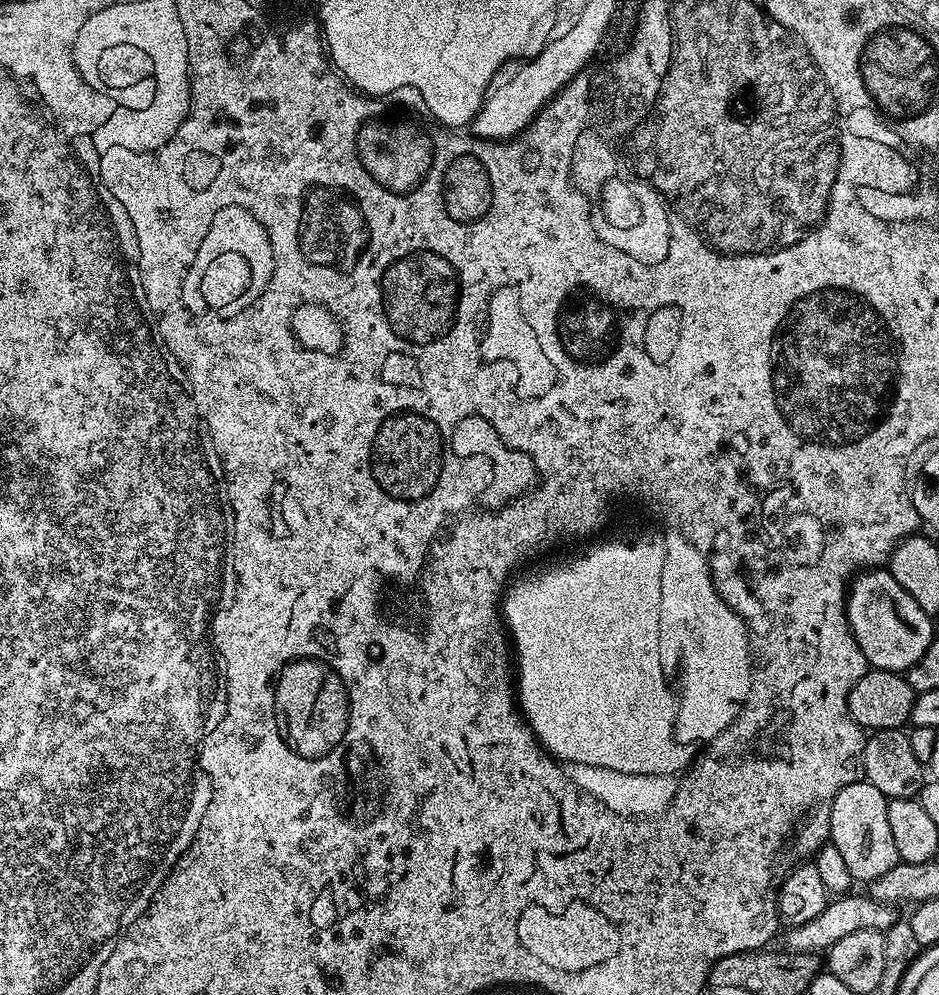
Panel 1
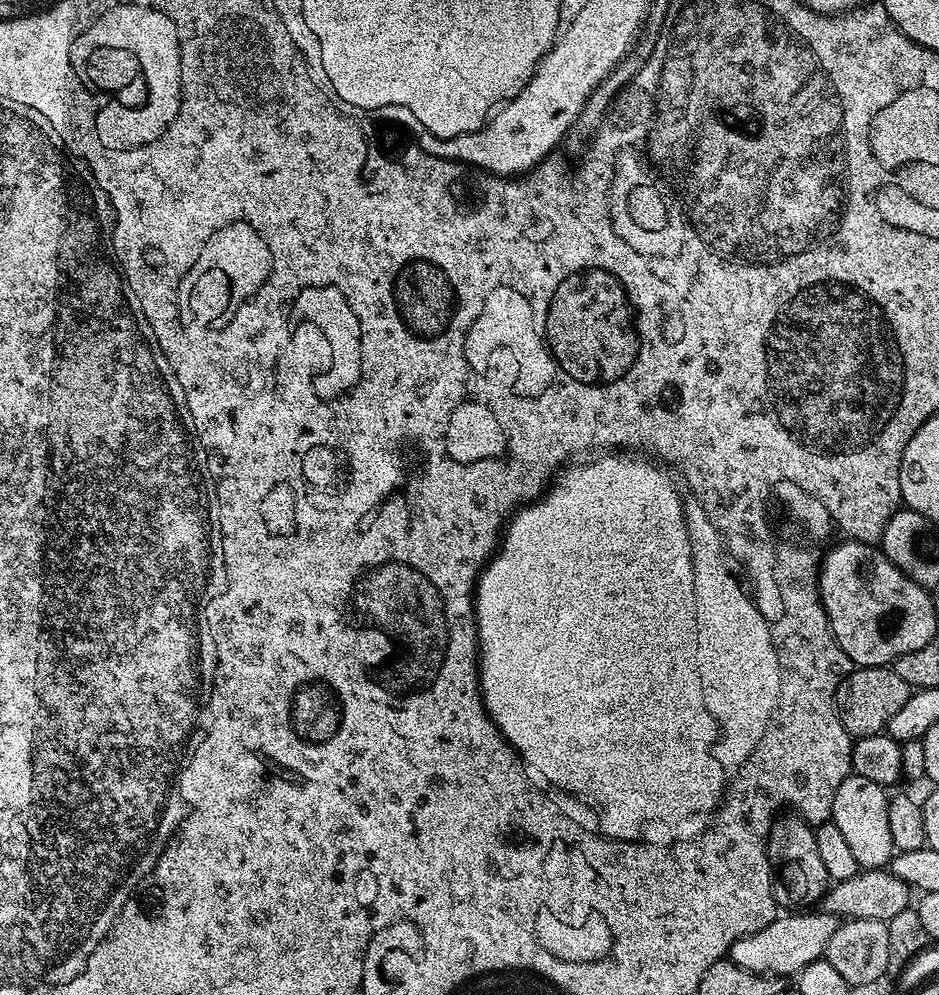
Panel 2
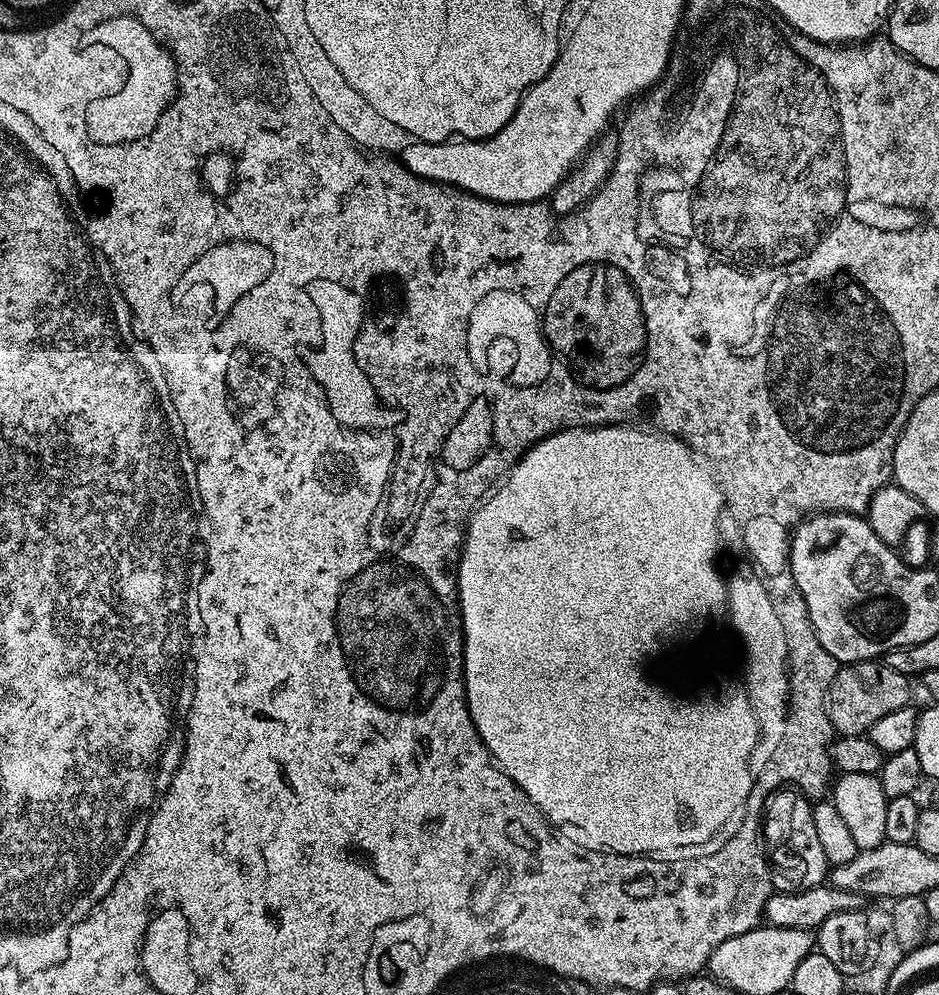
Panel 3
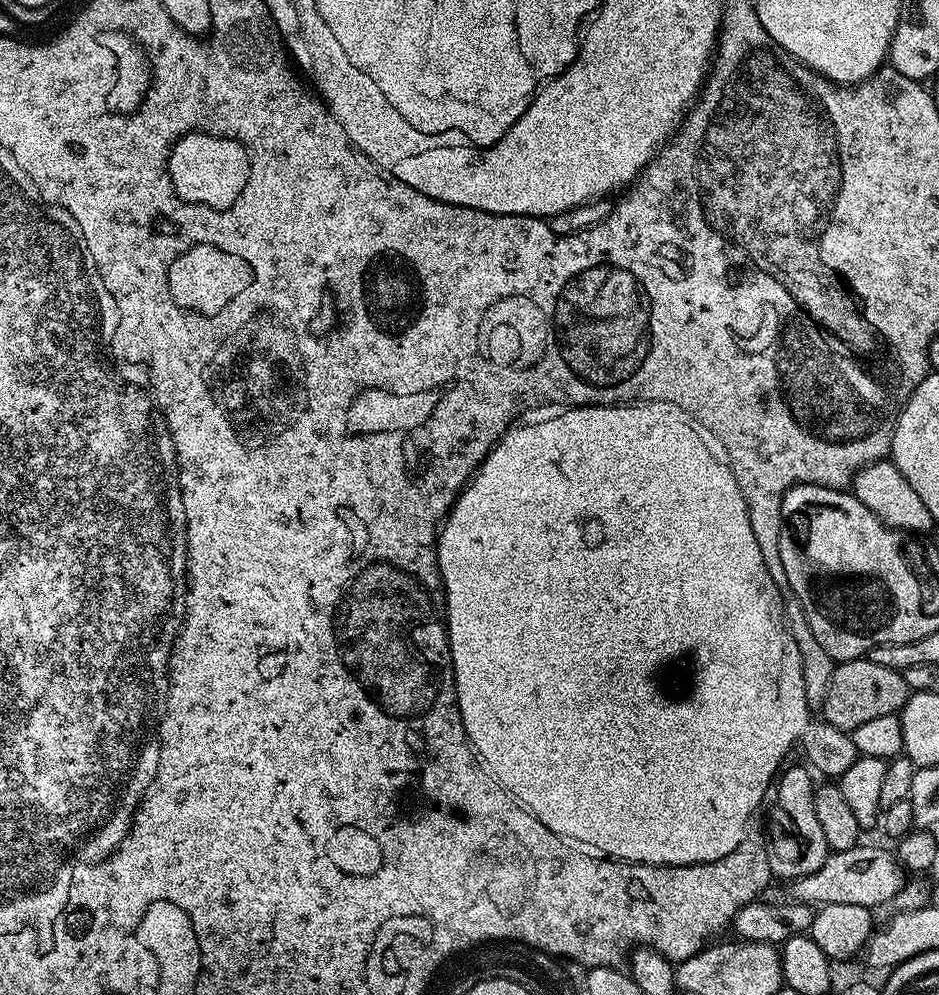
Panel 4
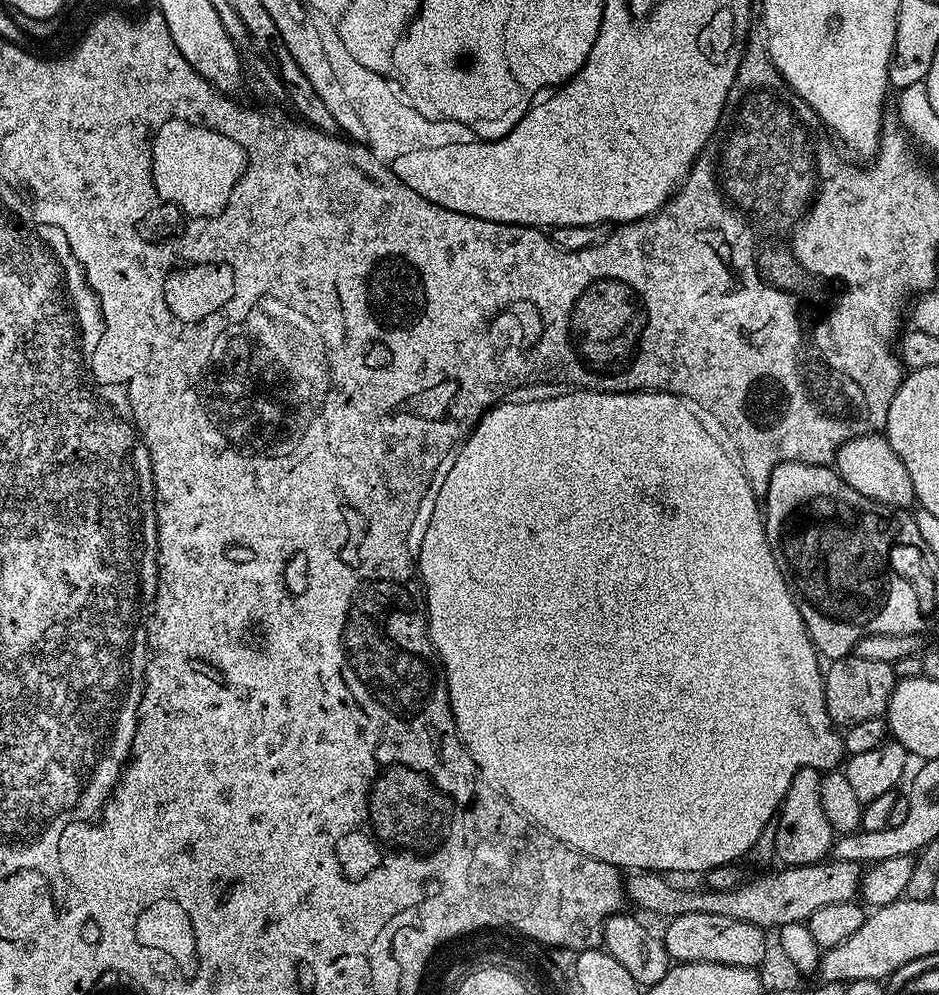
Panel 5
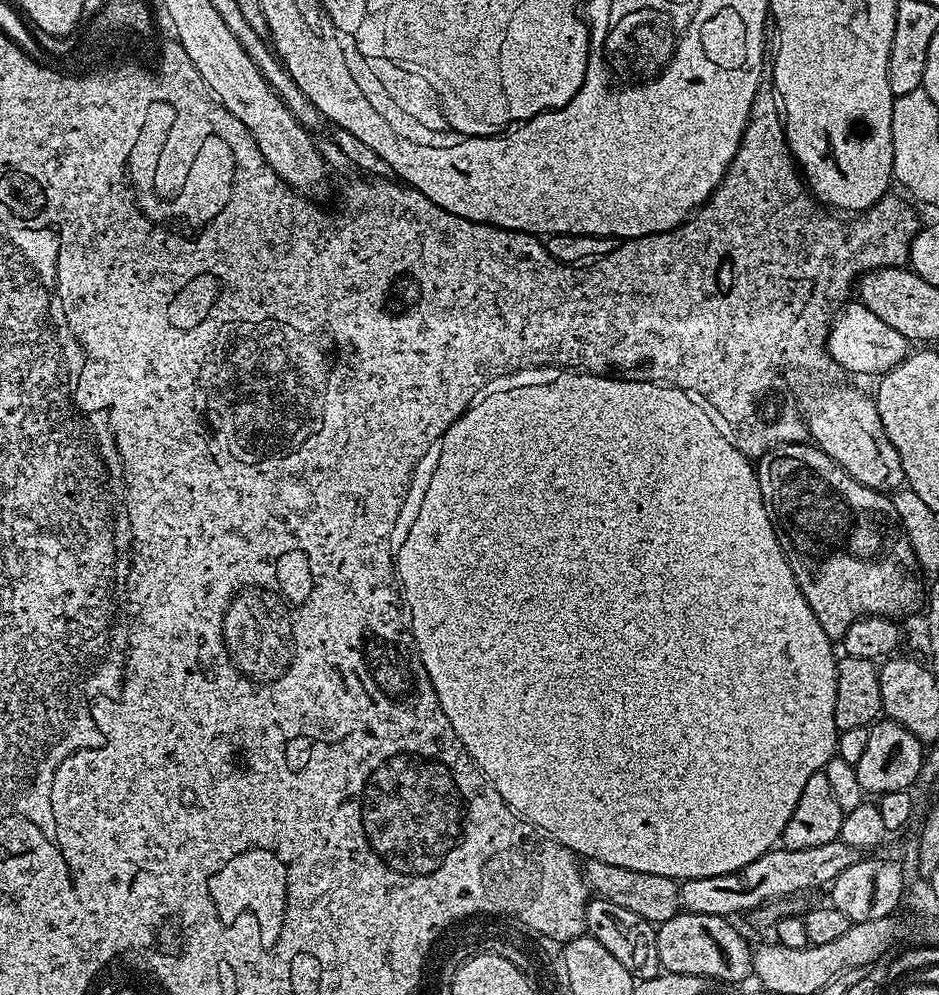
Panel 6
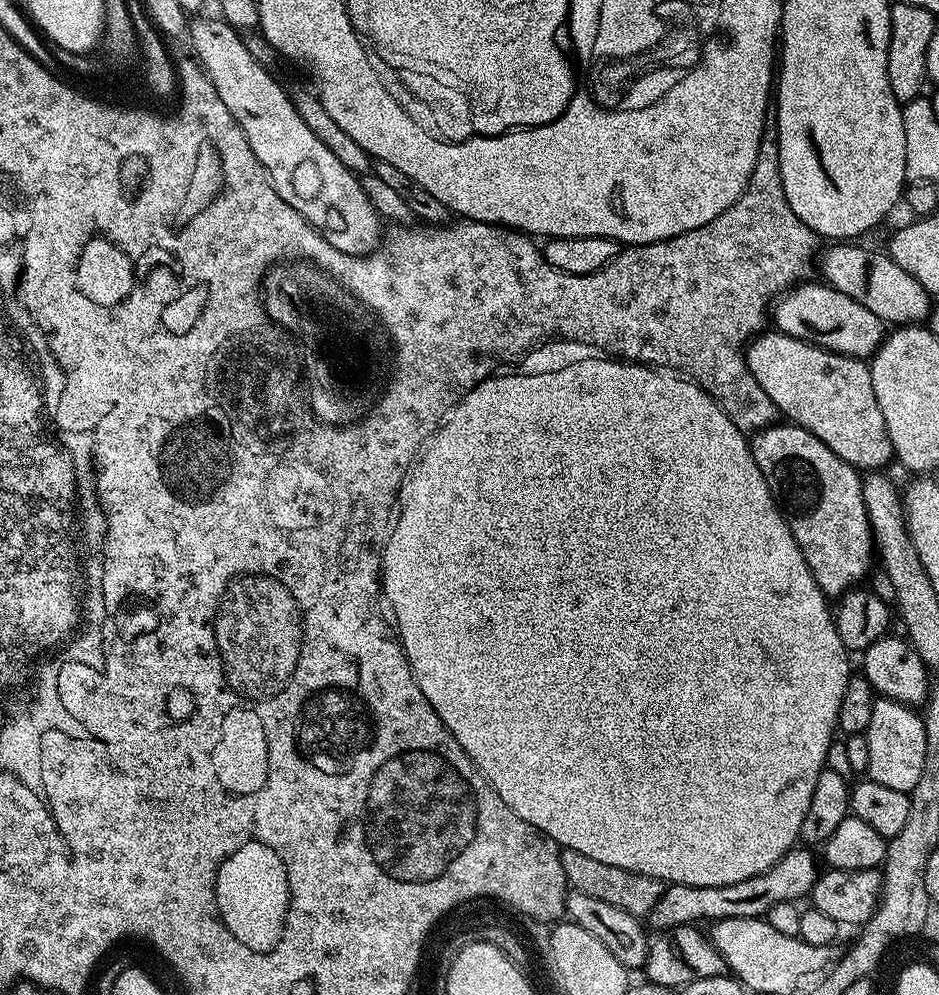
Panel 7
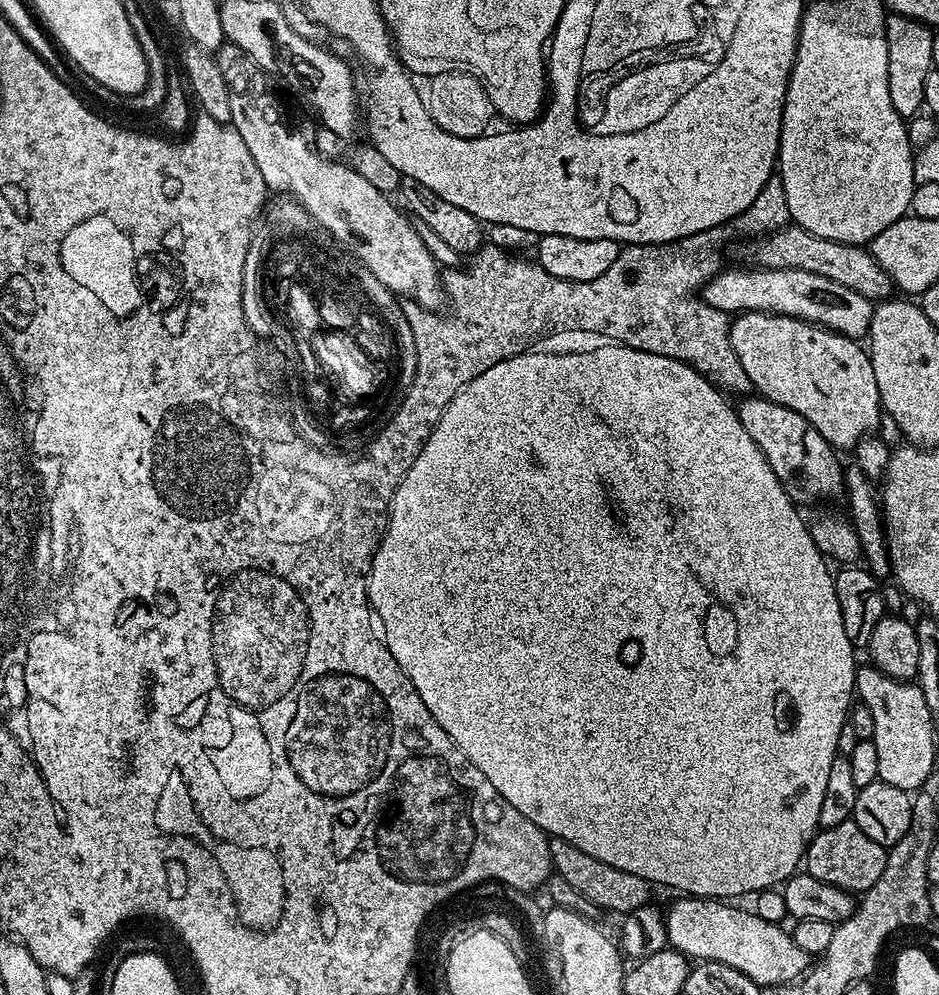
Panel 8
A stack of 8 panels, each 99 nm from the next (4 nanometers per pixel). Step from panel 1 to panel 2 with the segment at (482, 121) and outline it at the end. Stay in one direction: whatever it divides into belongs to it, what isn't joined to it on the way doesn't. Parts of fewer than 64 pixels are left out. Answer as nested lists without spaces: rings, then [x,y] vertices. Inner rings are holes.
[[[551,56],[540,76],[528,84],[528,92],[480,136],[464,136],[464,140],[454,138],[453,144],[440,144],[440,138],[423,140],[420,147],[431,156],[441,156],[443,160],[454,160],[467,164],[493,176],[515,178],[531,172],[542,161],[549,159],[552,152],[564,140],[564,134],[572,123],[584,112],[592,91],[618,68],[616,56]]]

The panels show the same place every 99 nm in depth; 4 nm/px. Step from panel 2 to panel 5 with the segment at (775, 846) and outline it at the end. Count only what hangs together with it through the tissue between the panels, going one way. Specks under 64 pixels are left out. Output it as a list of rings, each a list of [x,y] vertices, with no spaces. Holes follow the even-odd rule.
[[[800,768],[778,809],[778,819],[774,824],[776,856],[784,859],[785,865],[819,864],[831,853],[834,831],[819,801],[820,780],[821,773],[817,769]]]

